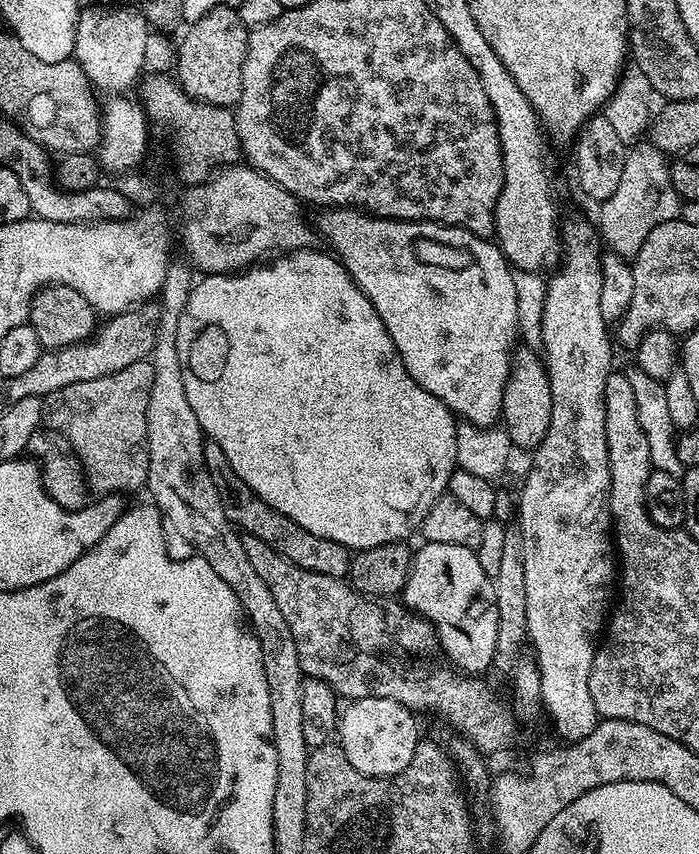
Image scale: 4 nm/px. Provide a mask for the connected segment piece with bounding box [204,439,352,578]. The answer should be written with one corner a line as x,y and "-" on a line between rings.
205,439
204,457
206,470
210,470
210,478
214,478
214,490
218,490
218,498
222,498
222,510
228,521
241,533
262,538
266,546
278,550
287,560
306,570
327,576
347,577
348,567
352,565
349,549
343,548
338,542
330,542
330,538
318,538
318,534
302,530
302,526
290,522
286,514
278,514
278,510
266,506
266,502
262,502
262,498
258,498
258,494
254,494
254,490
250,490
250,486
246,486
238,474
234,474
234,466
230,466
226,454
222,454
222,446
213,440

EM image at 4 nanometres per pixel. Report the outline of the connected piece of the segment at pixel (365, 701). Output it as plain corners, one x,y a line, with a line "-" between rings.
362,698
351,701
347,706
349,708
345,712
343,709
338,716
338,743
340,749
346,754
350,766
354,766
354,770
374,778
387,778
402,774
402,770
406,770
406,766
410,766
416,745
422,739
420,728
416,725
417,713
413,712
411,708
407,708
402,702
394,702
390,698

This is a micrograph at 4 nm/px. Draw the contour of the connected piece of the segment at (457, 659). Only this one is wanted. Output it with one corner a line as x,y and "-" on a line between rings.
446,542
421,545
420,549
415,549
412,558
402,603
432,625
439,651
449,661
452,659
451,663
461,673
484,674
496,660
498,642
498,606
494,602
492,577
482,570
482,562
478,562
471,548

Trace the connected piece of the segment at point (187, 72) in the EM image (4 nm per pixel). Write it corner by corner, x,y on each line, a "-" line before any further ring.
215,8
187,25
188,33
176,48
176,72
184,93
193,100
232,108
242,94
242,66
246,60
250,29
242,22
235,8

